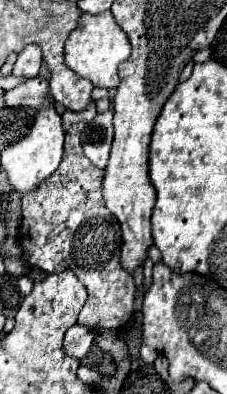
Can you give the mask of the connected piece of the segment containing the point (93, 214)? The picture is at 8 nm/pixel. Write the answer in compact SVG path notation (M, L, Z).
M91 101L85 111L63 113L63 161L35 193L27 193L27 197L23 197L19 243L23 247L23 259L29 265L35 265L45 273L59 273L71 267L77 279L87 287L89 297L79 313L79 325L87 325L91 329L121 329L133 315L137 287L133 277L119 265L119 225L113 223L113 217L101 197L103 171L95 167L81 149L81 131L95 115L95 101Z

